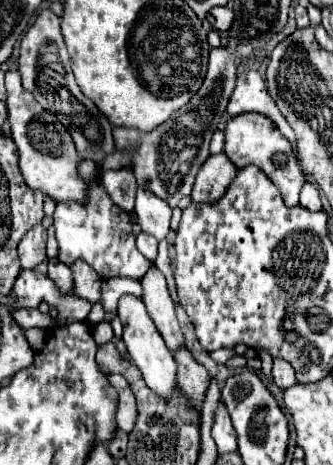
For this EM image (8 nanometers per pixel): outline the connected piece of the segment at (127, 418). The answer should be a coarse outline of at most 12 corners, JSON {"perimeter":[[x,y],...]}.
{"perimeter":[[120,374],[110,382],[120,394],[118,428],[130,434],[138,416],[134,394]]}

